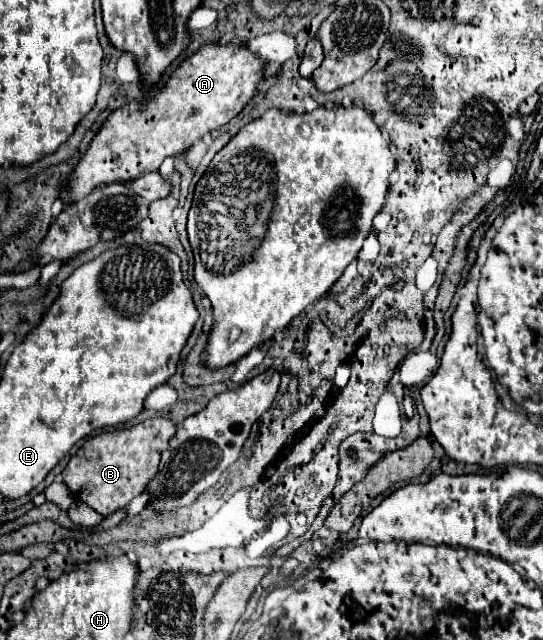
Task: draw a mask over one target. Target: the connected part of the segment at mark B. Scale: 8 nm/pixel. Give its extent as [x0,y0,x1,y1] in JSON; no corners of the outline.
[63,419,177,515]

